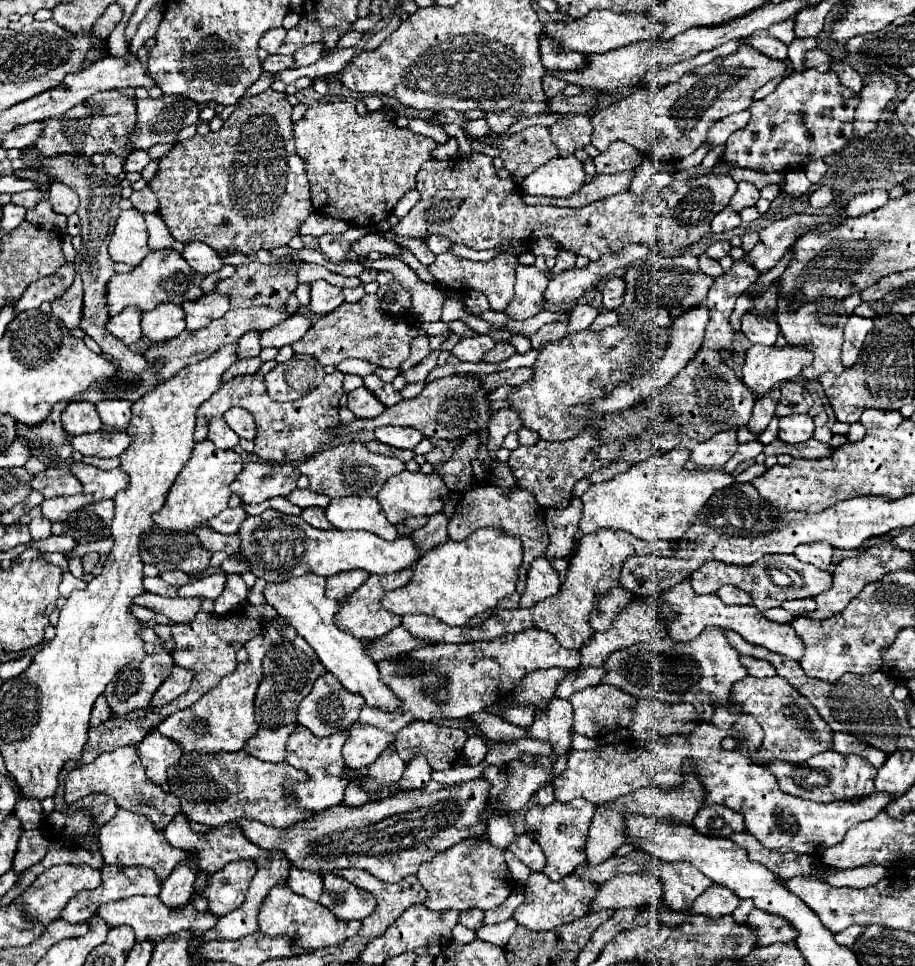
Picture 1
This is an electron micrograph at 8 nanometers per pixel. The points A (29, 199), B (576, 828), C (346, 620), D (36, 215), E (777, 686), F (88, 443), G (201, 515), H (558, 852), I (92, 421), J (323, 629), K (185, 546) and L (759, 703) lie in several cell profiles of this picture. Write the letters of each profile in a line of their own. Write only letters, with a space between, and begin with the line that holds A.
A
B H
C
D
E L
F
G
I
J
K

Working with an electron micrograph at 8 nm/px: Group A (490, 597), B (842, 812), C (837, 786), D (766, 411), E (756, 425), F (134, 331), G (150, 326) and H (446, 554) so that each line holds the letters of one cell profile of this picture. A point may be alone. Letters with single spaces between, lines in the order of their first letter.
A H
B
C
D E
F
G

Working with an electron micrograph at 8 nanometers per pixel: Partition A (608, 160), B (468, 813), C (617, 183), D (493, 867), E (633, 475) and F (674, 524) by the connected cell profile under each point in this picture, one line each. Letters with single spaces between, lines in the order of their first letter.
A
B
C
D
E F

